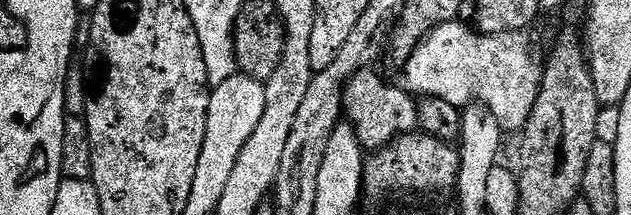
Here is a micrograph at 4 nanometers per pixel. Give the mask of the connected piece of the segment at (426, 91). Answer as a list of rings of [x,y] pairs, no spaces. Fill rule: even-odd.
[[[450,23],[438,26],[429,33],[420,45],[413,52],[413,56],[402,71],[402,87],[405,92],[413,97],[440,96],[451,101],[460,92],[460,64],[456,61],[456,56],[462,63],[468,64],[468,72],[476,79],[476,96],[478,100],[490,108],[497,116],[498,122],[504,130],[515,130],[530,118],[533,108],[536,106],[536,99],[539,96],[542,68],[532,57],[532,52],[528,49],[527,35],[524,32],[507,32],[501,36],[488,36],[485,34],[474,37],[468,36],[464,28],[459,28],[459,23]]]

